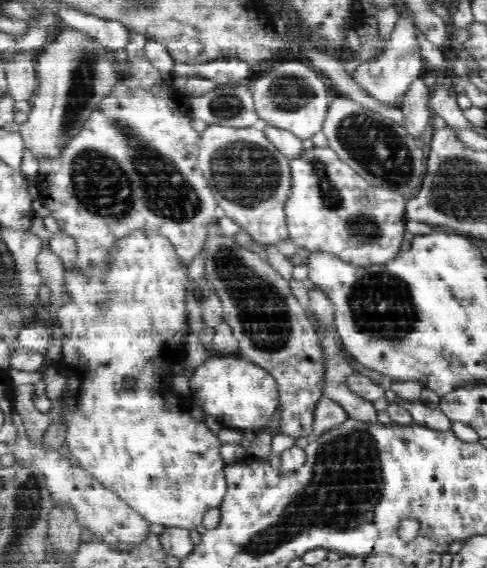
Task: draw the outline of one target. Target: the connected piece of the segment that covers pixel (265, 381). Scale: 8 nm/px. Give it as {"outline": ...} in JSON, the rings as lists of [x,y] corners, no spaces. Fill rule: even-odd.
{"outline":[[[237,355],[210,357],[196,367],[189,378],[191,395],[206,414],[217,417],[225,427],[236,430],[266,428],[279,410],[275,378],[261,366]]]}

